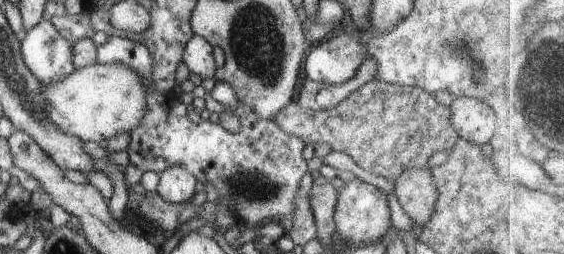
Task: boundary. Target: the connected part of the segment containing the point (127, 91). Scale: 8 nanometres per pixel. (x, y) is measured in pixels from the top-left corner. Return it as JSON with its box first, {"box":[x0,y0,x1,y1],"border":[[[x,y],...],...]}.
{"box":[42,64,147,143],"border":[[[92,64],[74,70],[67,78],[42,86],[47,116],[57,128],[82,142],[102,143],[118,134],[131,133],[147,110],[147,89],[139,73],[126,64]]]}

